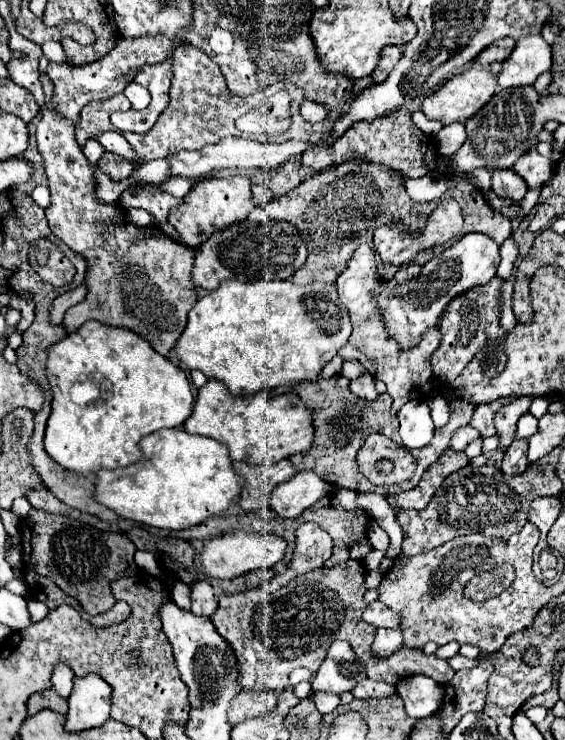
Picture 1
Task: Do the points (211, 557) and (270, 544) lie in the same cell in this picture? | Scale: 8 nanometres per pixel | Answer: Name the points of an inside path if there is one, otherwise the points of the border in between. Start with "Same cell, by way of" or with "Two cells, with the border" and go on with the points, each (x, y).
Same cell, by way of (212, 556)

